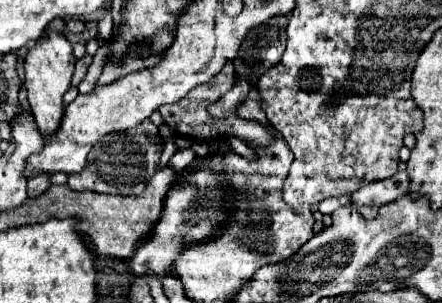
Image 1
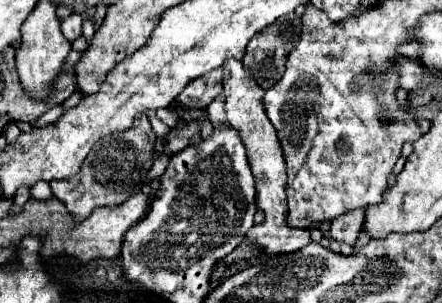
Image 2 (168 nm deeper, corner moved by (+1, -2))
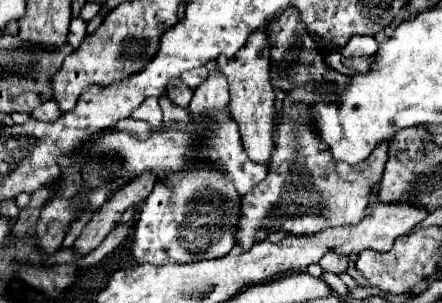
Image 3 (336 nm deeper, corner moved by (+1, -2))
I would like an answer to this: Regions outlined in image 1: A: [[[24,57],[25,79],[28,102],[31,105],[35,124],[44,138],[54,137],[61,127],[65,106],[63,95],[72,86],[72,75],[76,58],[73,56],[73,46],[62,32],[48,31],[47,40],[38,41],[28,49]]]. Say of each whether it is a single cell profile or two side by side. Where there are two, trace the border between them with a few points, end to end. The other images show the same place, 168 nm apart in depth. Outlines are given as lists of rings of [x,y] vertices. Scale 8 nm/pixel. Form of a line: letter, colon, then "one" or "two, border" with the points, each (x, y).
A: one

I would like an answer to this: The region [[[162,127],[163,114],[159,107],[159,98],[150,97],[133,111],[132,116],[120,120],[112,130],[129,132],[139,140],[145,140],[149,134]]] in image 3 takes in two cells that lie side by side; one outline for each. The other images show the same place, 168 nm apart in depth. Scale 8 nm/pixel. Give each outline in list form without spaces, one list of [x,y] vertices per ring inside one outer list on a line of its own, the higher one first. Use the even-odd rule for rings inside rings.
[[[150,97],[143,101],[141,105],[133,111],[133,119],[148,122],[153,131],[157,131],[163,127],[163,114],[159,107],[159,98]]]
[[[131,116],[127,117],[127,119],[120,120],[116,126],[113,126],[112,130],[118,132],[129,132],[130,135],[137,137],[139,140],[147,139],[147,136],[153,132],[148,122],[133,119]]]

